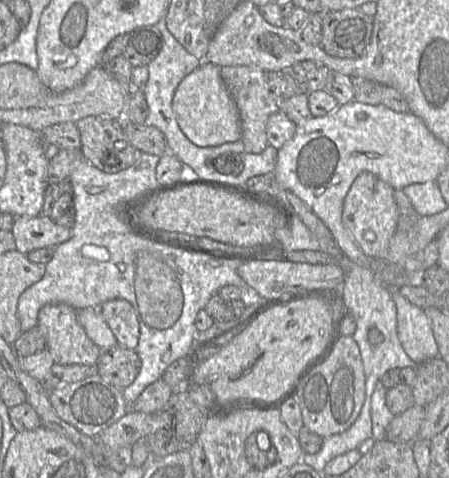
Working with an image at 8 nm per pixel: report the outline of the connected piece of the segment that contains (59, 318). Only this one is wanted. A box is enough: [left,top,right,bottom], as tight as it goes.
[37,303,100,365]

